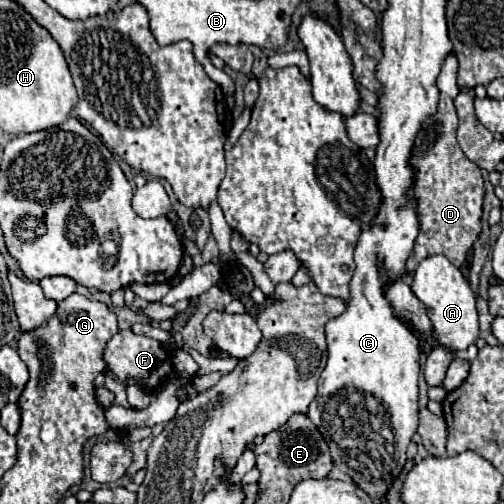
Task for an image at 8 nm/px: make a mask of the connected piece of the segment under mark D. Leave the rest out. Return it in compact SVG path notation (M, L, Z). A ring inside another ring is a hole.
M448 54L442 72L438 76L438 90L440 90L438 110L434 116L424 120L410 160L412 166L416 168L414 194L418 198L420 232L414 244L414 254L406 264L408 272L414 270L416 262L434 254L446 256L458 268L464 266L472 250L472 244L478 240L482 232L484 178L480 168L464 156L456 140L458 118L456 118L454 98L460 92L460 88L456 86L456 70L458 70L458 62L454 54Z

